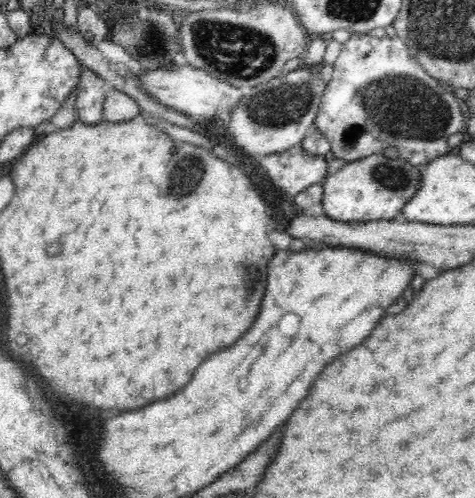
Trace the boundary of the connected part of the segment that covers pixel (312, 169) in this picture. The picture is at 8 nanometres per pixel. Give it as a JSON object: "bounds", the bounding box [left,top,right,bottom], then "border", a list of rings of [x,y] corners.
{"bounds":[257,143,327,195],"border":[[[299,143],[281,153],[264,155],[258,157],[257,160],[261,173],[267,175],[275,189],[288,195],[297,195],[297,193],[307,189],[310,185],[324,181],[325,173],[327,173],[327,161],[325,158],[308,154]]]}

